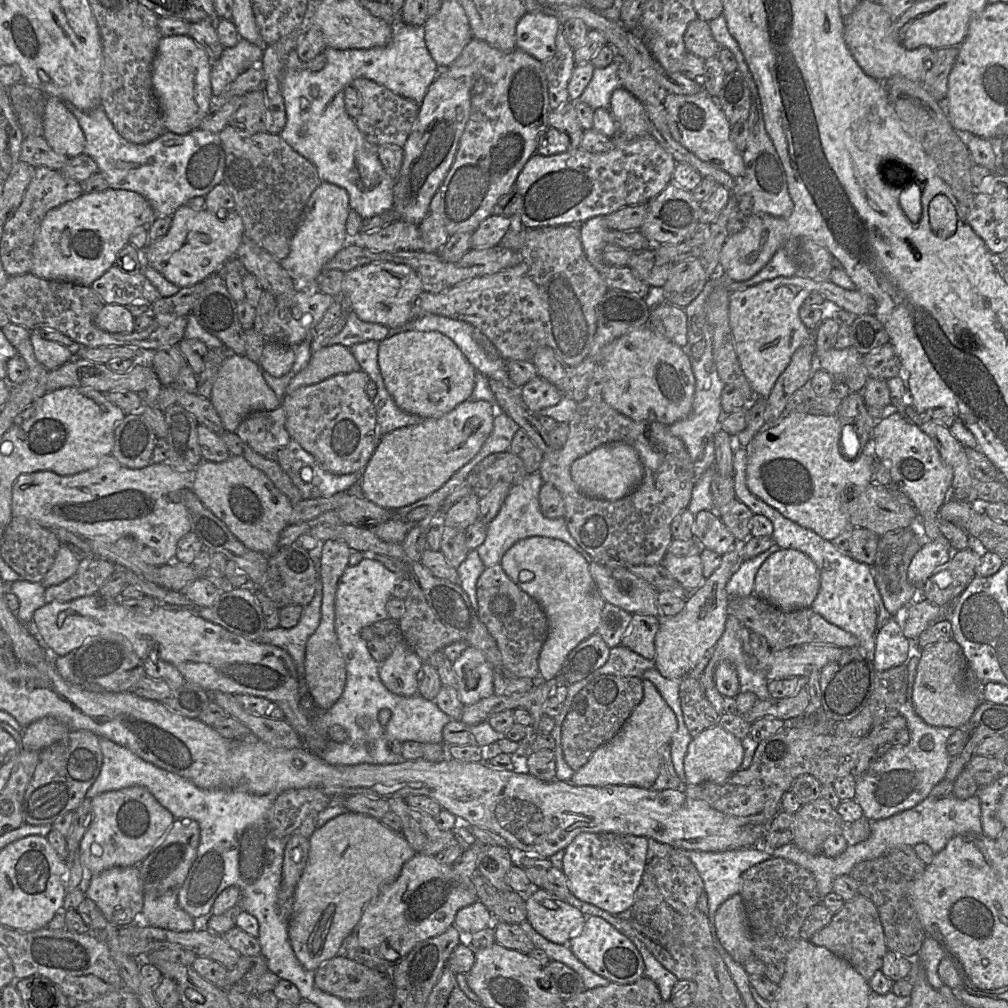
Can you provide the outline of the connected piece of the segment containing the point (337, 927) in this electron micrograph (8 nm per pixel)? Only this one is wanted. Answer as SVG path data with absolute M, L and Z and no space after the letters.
M354 812L332 818L316 828L308 840L308 858L295 887L294 903L288 920L288 938L299 964L306 971L313 972L322 962L338 954L344 939L359 922L368 903L384 885L399 877L403 865L416 852L401 832L385 826L377 818Z

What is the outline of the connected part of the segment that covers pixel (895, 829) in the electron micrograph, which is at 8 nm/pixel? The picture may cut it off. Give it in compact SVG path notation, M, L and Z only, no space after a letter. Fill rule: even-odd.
M954 795L942 799L925 798L919 804L904 810L886 819L870 822L871 835L868 839L855 845L848 845L839 856L830 858L823 853L812 855L800 850L795 844L790 843L774 849L770 858L784 858L807 869L814 876L821 900L833 892L832 884L835 878L849 875L855 865L860 862L872 860L900 846L914 847L916 844L925 843L934 854L941 852L953 837L974 833L983 834L981 823L981 806L978 795L962 800Z

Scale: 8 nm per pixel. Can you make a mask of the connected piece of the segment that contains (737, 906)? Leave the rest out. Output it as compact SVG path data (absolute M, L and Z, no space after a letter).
M739 893L720 905L715 915L715 929L721 945L735 962L743 965L753 955L747 913Z

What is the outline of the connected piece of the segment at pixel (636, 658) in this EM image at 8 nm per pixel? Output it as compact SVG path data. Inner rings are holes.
M616 646L610 649L607 662L593 671L586 678L568 686L567 697L561 712L553 717L555 721L551 736L555 740L555 746L560 746L559 730L564 721L574 696L588 683L600 675L611 674L618 677L633 676L643 679L643 673L655 667L653 659L646 659L625 646Z

